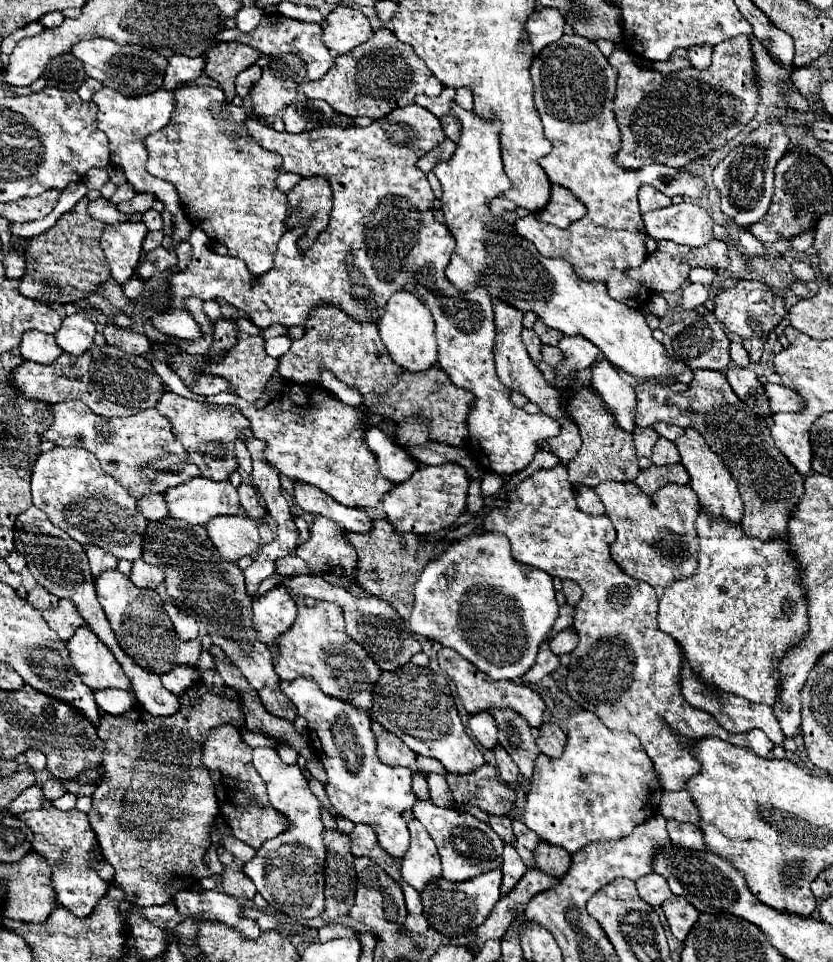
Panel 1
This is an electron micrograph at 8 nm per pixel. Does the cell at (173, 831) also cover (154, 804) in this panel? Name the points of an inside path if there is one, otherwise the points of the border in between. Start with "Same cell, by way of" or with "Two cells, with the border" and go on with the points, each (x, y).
Same cell, by way of (161, 817)

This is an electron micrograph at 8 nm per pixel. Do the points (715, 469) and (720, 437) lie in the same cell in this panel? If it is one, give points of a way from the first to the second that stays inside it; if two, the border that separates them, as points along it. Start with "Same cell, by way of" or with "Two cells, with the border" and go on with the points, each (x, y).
Two cells, with the border (685, 430), (695, 429), (699, 431), (708, 447), (720, 457), (726, 464), (728, 471), (732, 474), (744, 504), (741, 524)

